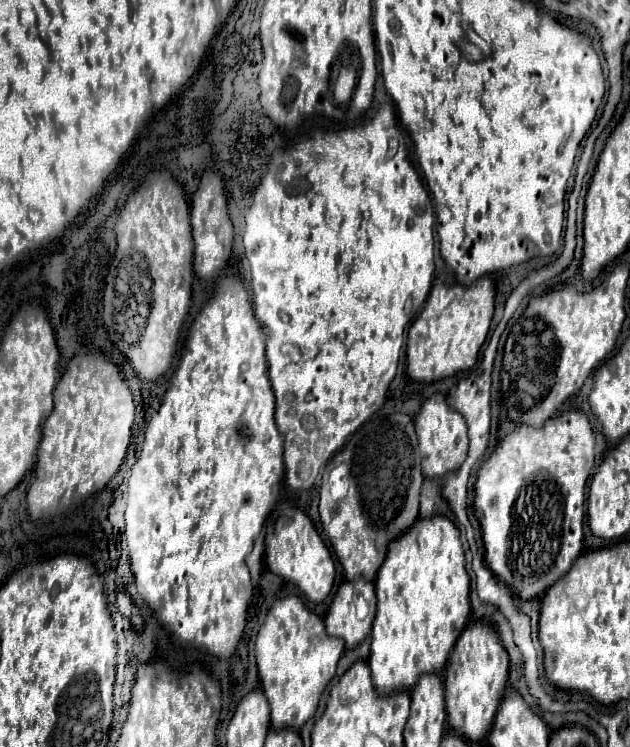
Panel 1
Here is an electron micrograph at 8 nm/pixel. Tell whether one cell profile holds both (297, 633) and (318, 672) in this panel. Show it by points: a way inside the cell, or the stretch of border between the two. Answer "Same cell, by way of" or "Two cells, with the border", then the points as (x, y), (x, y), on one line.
Same cell, by way of (299, 656)

